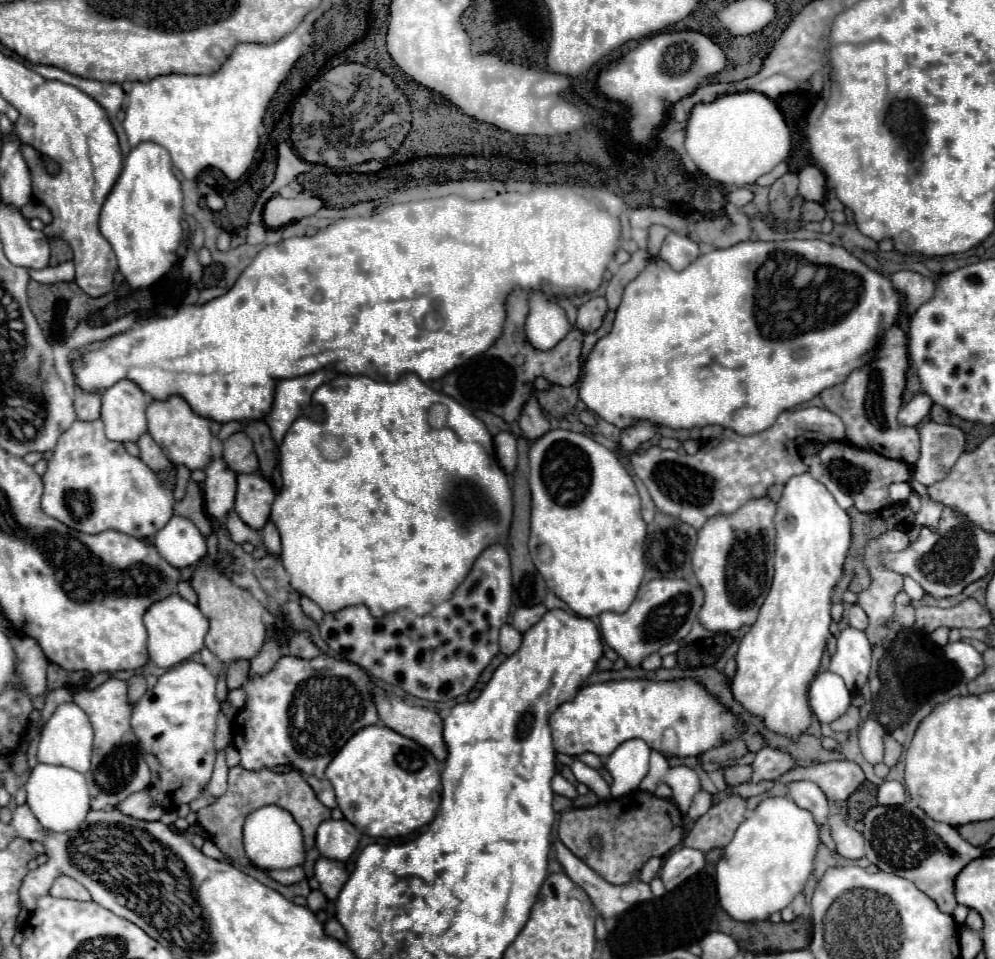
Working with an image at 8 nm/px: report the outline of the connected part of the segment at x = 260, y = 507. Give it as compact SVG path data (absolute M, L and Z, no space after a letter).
M239 475L237 477L237 499L235 513L245 525L261 531L269 521L269 511L275 499L275 489L271 483L259 475Z

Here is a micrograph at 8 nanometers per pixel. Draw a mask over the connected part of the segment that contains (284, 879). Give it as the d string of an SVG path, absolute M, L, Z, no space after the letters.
M297 865L297 867L291 867L291 869L269 869L265 871L273 881L281 883L281 885L295 885L299 881L305 879L305 871L303 871L303 865Z

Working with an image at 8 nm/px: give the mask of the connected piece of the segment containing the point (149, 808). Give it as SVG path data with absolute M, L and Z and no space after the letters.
M147 791L133 793L125 801L121 801L117 805L117 811L121 811L127 817L139 819L139 821L159 821L161 815L163 815L163 809L159 809L157 805L151 805L151 799L147 797Z

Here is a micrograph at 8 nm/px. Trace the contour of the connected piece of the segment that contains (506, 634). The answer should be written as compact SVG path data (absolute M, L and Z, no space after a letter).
M503 625L501 627L501 633L499 633L501 653L513 655L521 647L521 641L523 641L523 635L515 627L511 627L511 625Z

